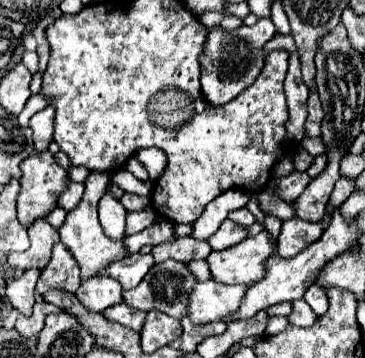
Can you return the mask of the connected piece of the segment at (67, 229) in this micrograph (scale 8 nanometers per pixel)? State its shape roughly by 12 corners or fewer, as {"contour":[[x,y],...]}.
{"contour":[[89,173],[85,195],[59,229],[81,277],[103,273],[125,257],[123,243],[107,239],[97,201],[107,173]]}

